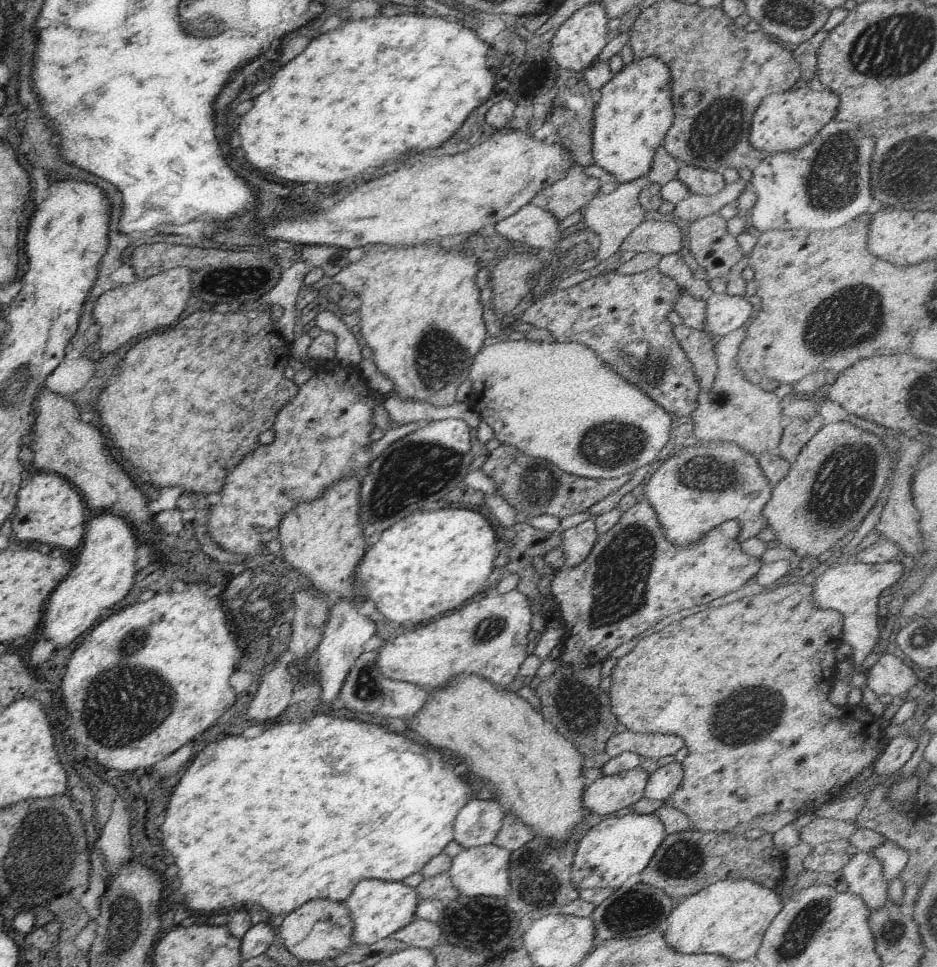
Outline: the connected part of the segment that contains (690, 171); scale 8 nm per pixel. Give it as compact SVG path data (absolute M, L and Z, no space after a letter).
M681 164L676 179L684 182L691 193L697 195L715 195L726 188L722 173L706 170L688 164Z

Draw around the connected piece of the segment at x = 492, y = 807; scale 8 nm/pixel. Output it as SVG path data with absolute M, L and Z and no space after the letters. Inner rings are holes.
M470 800L454 820L454 841L465 849L493 845L506 815L490 800Z

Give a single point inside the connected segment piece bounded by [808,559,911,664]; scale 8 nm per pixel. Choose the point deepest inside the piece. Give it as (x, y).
(852, 588)

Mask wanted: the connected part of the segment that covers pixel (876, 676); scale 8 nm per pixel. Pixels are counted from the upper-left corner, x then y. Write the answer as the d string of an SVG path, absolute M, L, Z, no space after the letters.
M893 650L885 652L866 672L868 688L878 696L890 694L896 699L905 698L910 689L921 682L914 670L904 664L902 655Z

